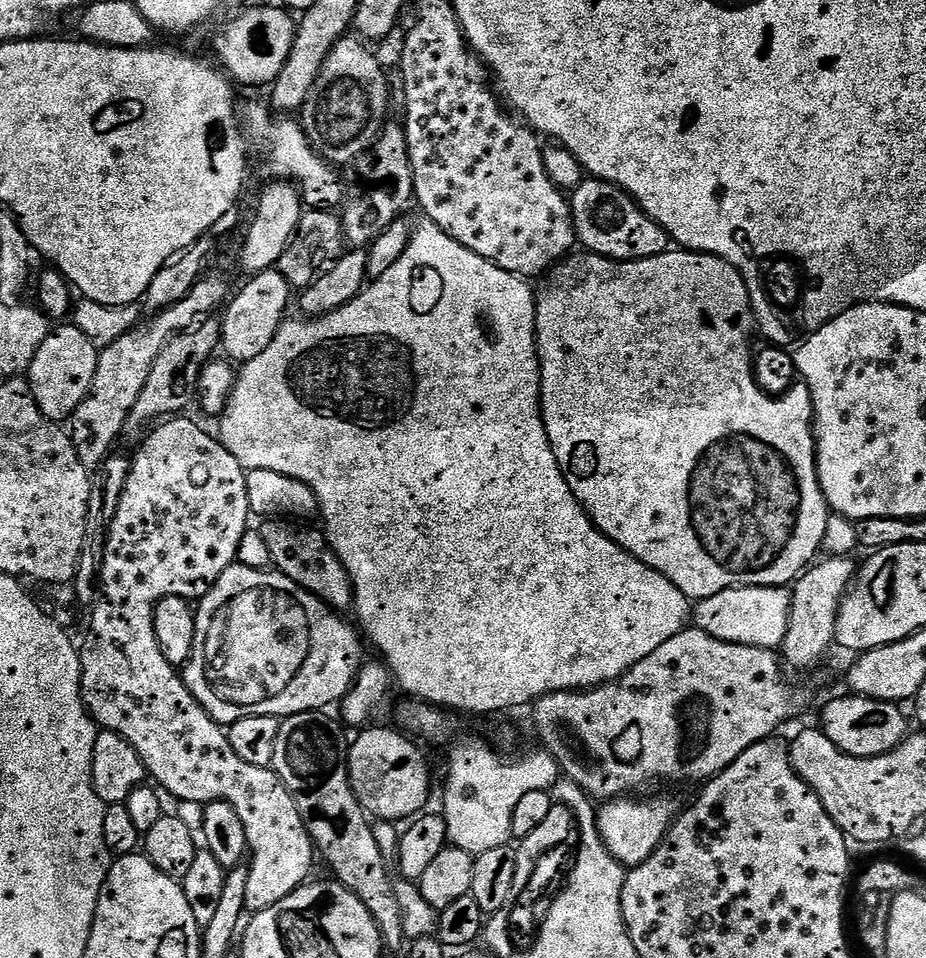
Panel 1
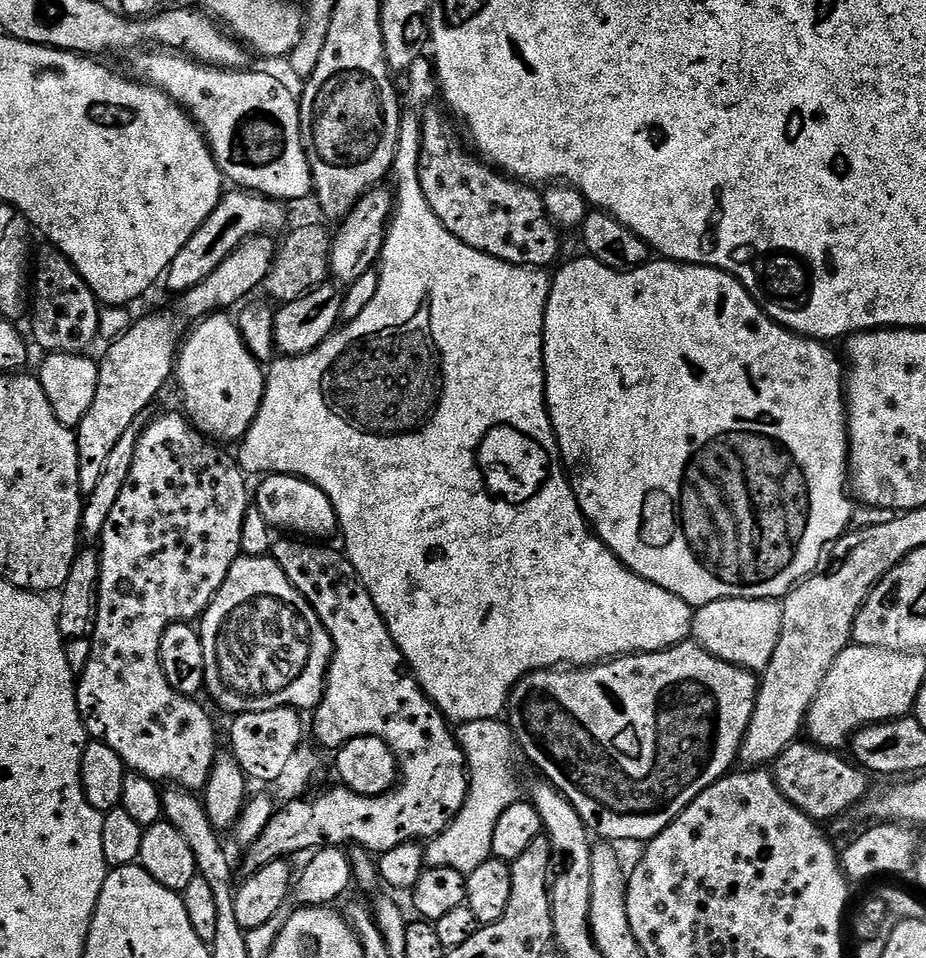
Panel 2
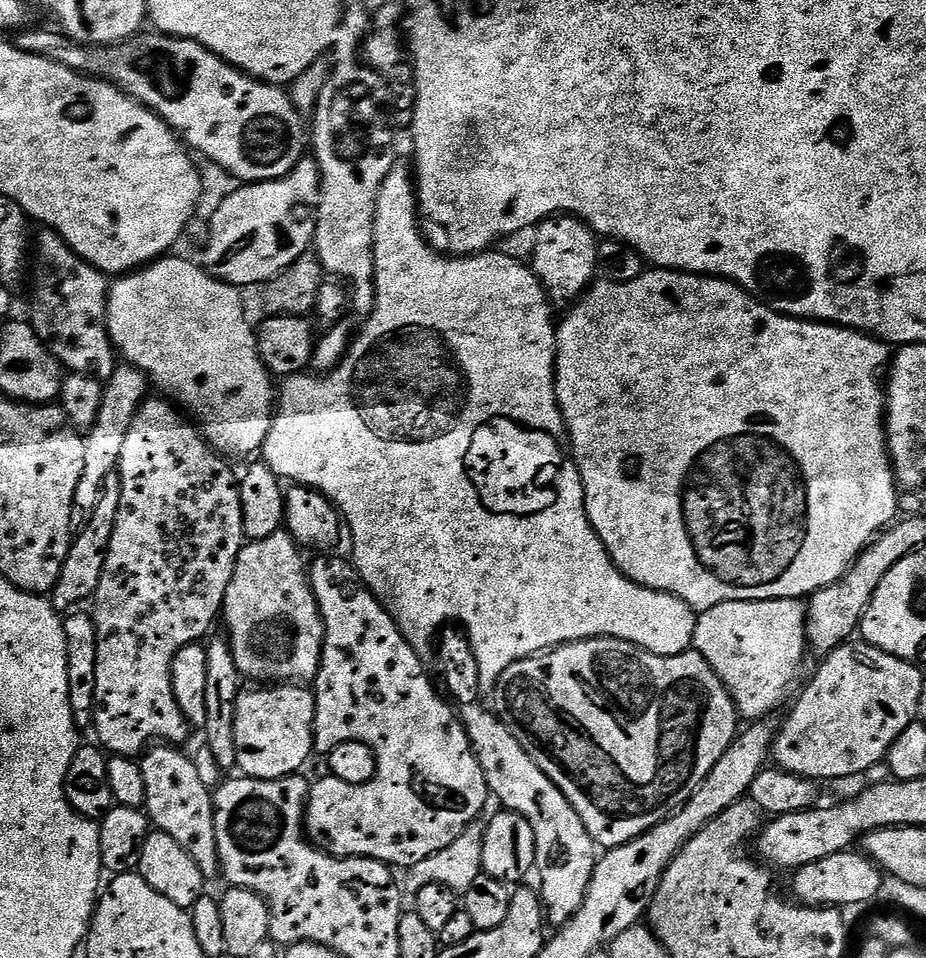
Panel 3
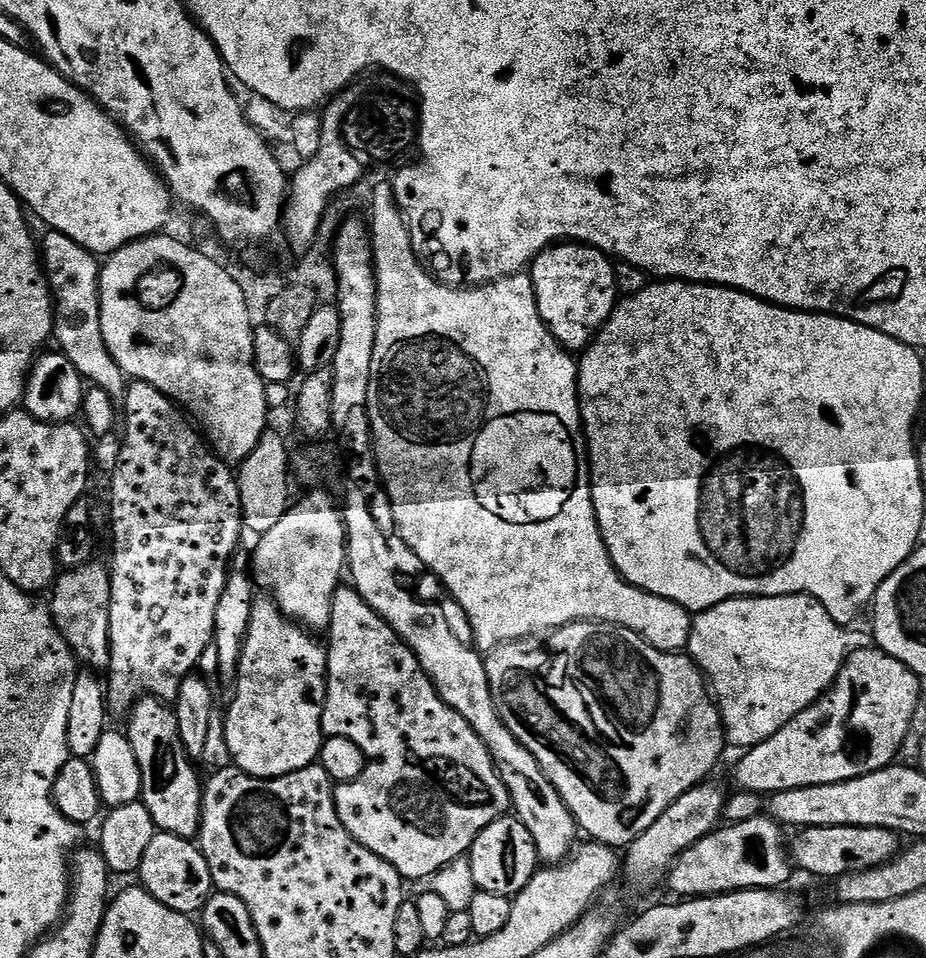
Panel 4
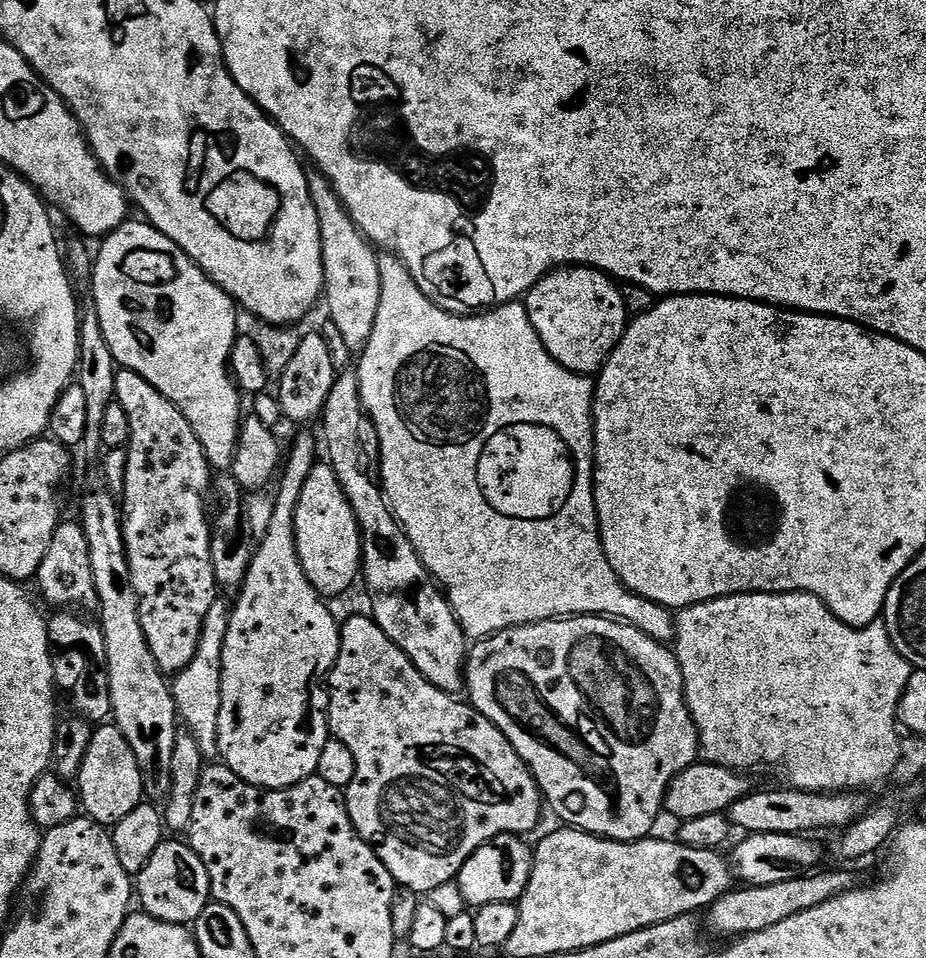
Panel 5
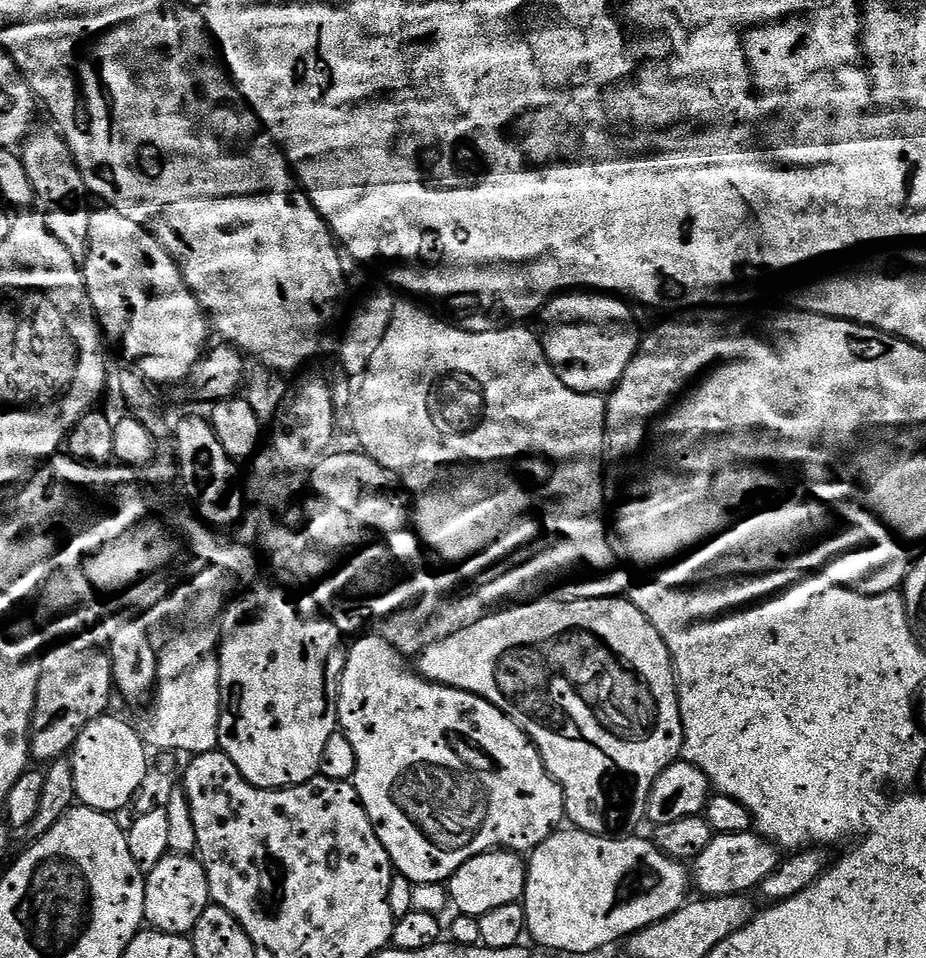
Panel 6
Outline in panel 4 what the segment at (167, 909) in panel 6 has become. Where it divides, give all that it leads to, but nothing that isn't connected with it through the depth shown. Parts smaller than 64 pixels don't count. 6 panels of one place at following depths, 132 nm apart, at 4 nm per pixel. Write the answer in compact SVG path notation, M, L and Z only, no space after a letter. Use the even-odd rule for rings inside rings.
M157 831L154 842L150 842L142 858L138 879L149 894L162 902L162 906L185 914L199 913L214 891L210 866L206 866L206 858L199 847L192 840L183 840L169 832Z

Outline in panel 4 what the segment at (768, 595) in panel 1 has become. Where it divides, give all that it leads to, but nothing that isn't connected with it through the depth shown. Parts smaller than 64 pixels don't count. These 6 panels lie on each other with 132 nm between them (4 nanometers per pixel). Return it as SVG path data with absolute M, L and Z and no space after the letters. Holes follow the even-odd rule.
M746 596L734 600L727 600L718 606L708 608L706 611L699 613L692 621L692 633L688 639L686 649L687 655L692 657L697 668L704 673L707 683L710 685L710 691L715 699L716 707L720 710L720 720L724 723L724 739L729 745L732 744L739 750L747 750L758 746L766 738L770 738L774 734L778 734L778 730L782 730L782 726L786 726L786 722L790 722L798 714L802 714L802 710L806 710L820 696L828 691L828 687L834 683L840 673L840 667L848 658L850 652L856 651L865 643L864 636L860 632L848 632L847 627L834 622L834 618L830 618L830 614L822 606L822 602L818 602L812 596Z

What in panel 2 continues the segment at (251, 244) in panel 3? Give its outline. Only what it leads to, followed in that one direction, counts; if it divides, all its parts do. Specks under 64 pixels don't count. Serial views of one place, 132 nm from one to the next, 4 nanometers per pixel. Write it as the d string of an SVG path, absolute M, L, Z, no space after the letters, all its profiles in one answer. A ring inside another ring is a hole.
M232 190L221 196L214 214L210 214L210 218L202 222L200 229L192 235L190 242L186 242L186 246L182 246L182 250L178 250L178 258L174 258L174 262L169 266L166 273L169 290L176 292L175 294L188 292L206 278L210 278L210 274L214 274L214 270L218 270L218 266L226 262L226 258L230 258L230 254L238 250L244 240L261 233L276 234L288 220L284 208L285 205L281 201L270 200L267 196L253 194L247 190Z

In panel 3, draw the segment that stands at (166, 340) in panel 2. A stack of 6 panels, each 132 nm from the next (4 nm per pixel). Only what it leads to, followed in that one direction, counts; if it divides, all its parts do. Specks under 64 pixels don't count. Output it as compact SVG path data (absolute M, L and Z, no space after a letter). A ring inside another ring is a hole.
M127 362L117 366L103 385L104 393L102 406L98 406L98 418L84 436L86 459L82 465L82 478L78 478L78 490L74 494L74 508L77 513L90 514L98 506L104 479L120 467L120 455L126 442L126 434L130 434L130 426L138 414L140 405L149 395L148 388L150 389L148 377Z

